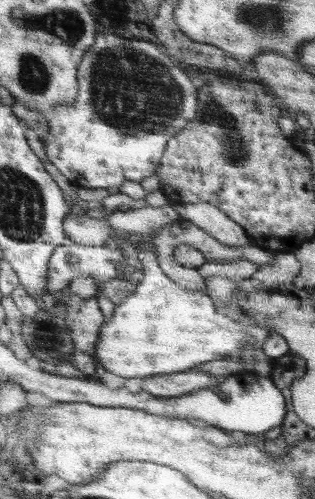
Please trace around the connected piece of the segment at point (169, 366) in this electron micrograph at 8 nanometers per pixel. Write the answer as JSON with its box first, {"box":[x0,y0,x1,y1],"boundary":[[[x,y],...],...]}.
{"box":[94,241,271,378],"boundary":[[[135,241],[138,245],[138,259],[142,263],[144,278],[136,285],[134,293],[128,295],[115,306],[112,320],[102,324],[100,336],[94,348],[94,356],[102,363],[106,371],[122,377],[146,378],[152,375],[170,375],[195,368],[198,364],[210,361],[236,357],[242,348],[258,348],[262,350],[264,342],[270,336],[271,327],[254,320],[245,307],[237,302],[224,302],[211,298],[206,290],[192,291],[178,285],[171,277],[162,271],[160,262],[151,245]]]}

